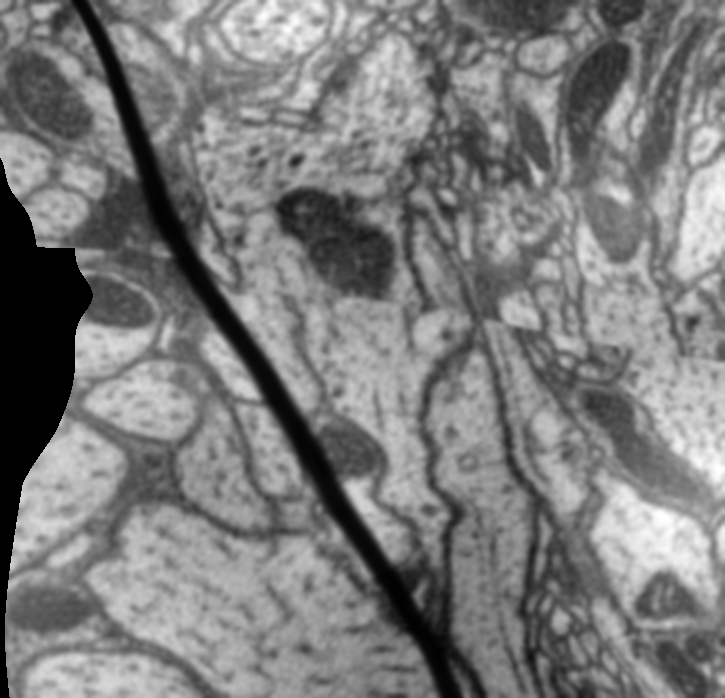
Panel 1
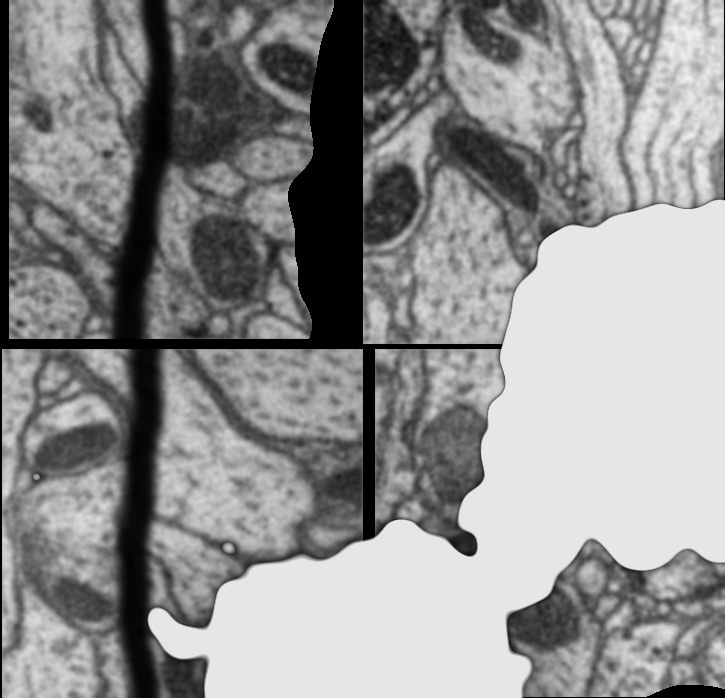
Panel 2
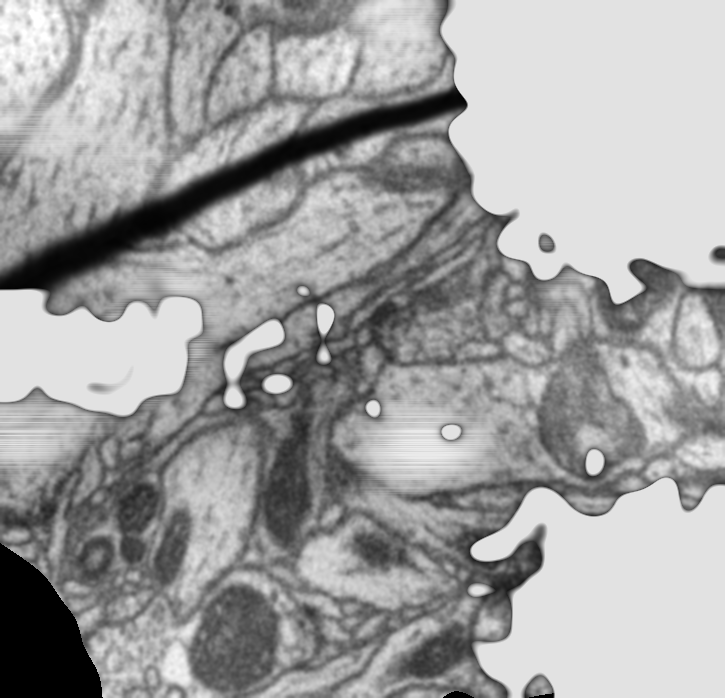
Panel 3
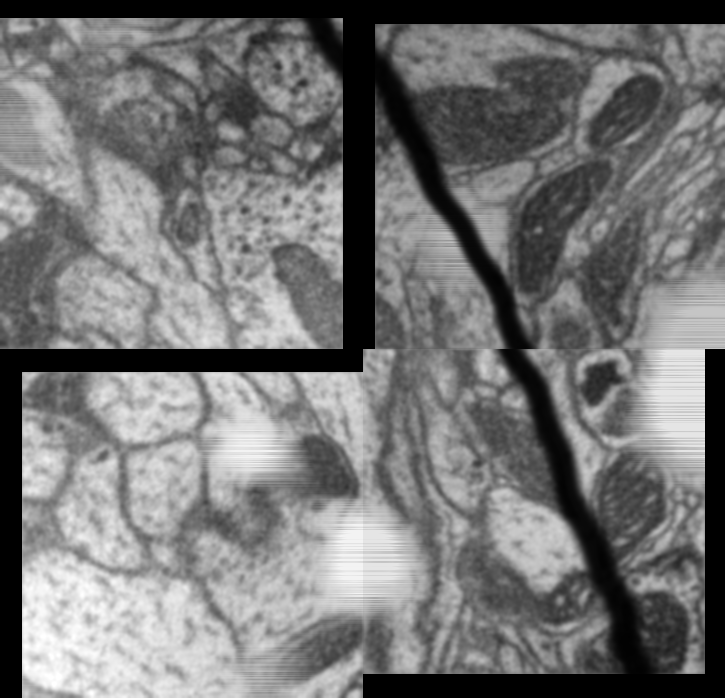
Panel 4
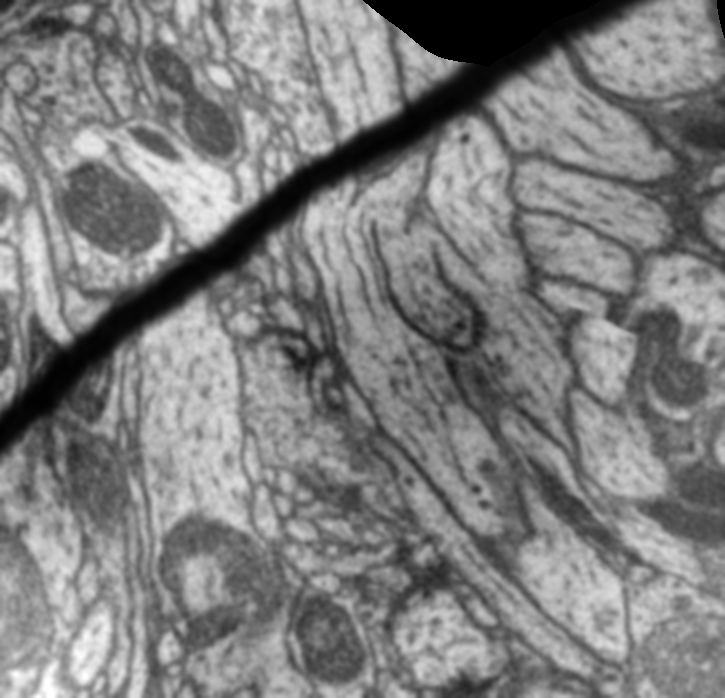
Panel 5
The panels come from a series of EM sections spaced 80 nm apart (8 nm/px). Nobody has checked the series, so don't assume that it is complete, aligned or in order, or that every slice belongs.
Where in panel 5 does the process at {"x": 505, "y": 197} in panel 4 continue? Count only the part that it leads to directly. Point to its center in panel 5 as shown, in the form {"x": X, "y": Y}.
{"x": 231, "y": 600}

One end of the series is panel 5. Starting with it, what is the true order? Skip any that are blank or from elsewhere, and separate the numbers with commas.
5, 3, 2, 1, 4

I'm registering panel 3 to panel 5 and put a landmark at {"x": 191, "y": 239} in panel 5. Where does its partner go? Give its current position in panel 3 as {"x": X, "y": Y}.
{"x": 243, "y": 546}

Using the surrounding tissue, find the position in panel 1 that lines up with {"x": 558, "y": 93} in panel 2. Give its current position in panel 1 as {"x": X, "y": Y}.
{"x": 623, "y": 537}

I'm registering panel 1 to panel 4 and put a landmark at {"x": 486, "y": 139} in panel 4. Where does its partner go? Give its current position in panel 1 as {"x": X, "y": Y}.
{"x": 520, "y": 8}

